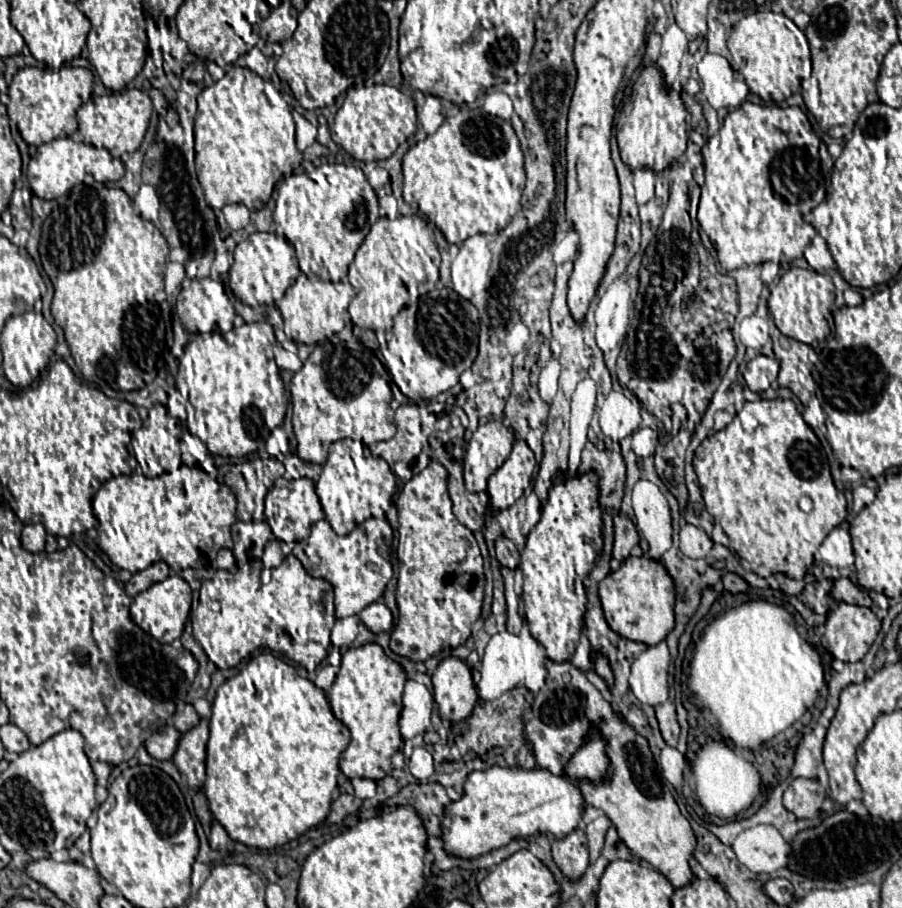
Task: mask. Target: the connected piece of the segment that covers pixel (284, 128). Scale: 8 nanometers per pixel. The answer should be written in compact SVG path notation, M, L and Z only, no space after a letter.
M228 65L226 75L198 95L198 113L194 117L195 167L206 201L212 209L222 209L230 203L242 203L250 211L262 209L274 185L286 173L298 169L303 155L296 149L295 123L292 109L283 94L271 81L266 81L240 65Z

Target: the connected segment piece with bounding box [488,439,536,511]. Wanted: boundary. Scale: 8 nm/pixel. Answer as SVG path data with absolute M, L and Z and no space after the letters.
M516 439L510 457L488 481L490 509L492 511L506 509L516 499L520 499L524 489L530 485L534 467L536 467L536 459L532 449L528 449L524 441Z

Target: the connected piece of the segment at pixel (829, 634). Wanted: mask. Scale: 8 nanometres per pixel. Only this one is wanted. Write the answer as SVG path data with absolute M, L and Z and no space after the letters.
M838 603L826 621L824 647L840 661L860 661L880 631L880 619L860 605Z

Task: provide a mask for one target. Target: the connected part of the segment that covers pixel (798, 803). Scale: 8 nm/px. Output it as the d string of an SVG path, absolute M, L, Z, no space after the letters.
M798 777L784 791L784 807L798 819L816 819L824 799L826 791L814 779Z

